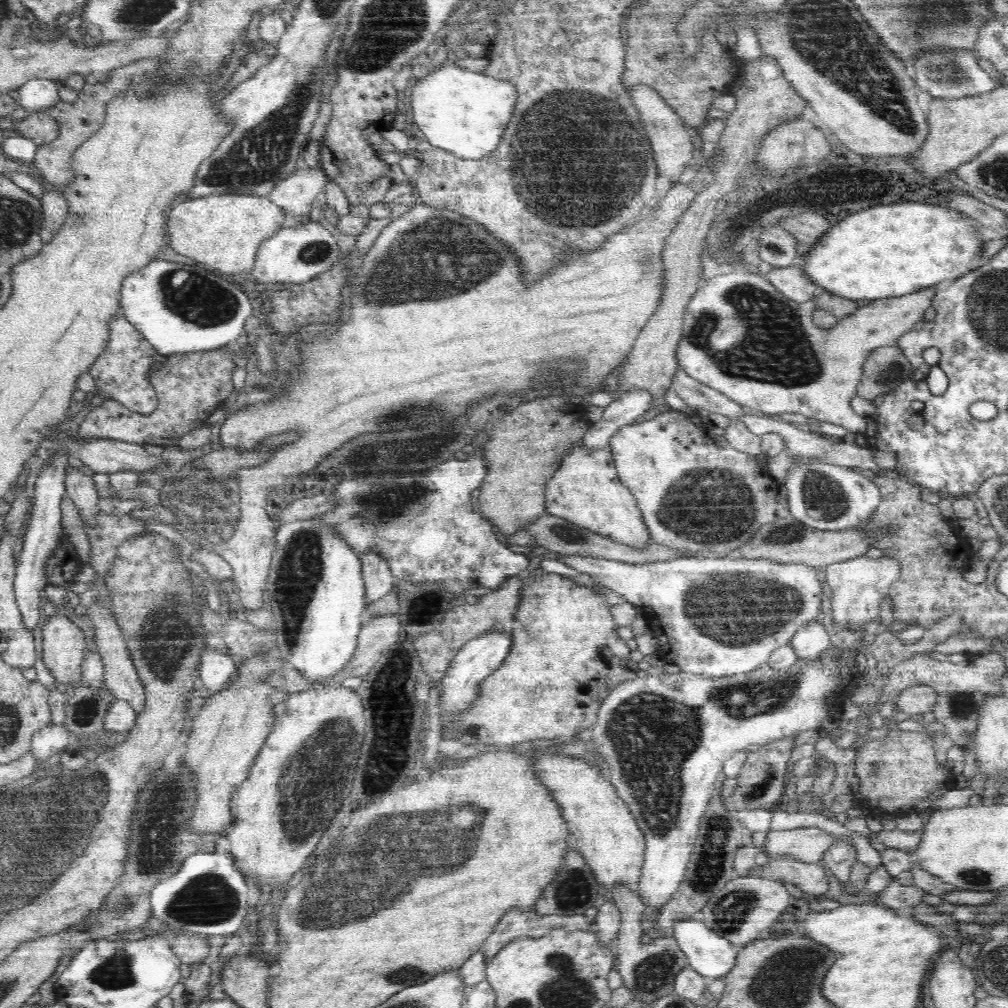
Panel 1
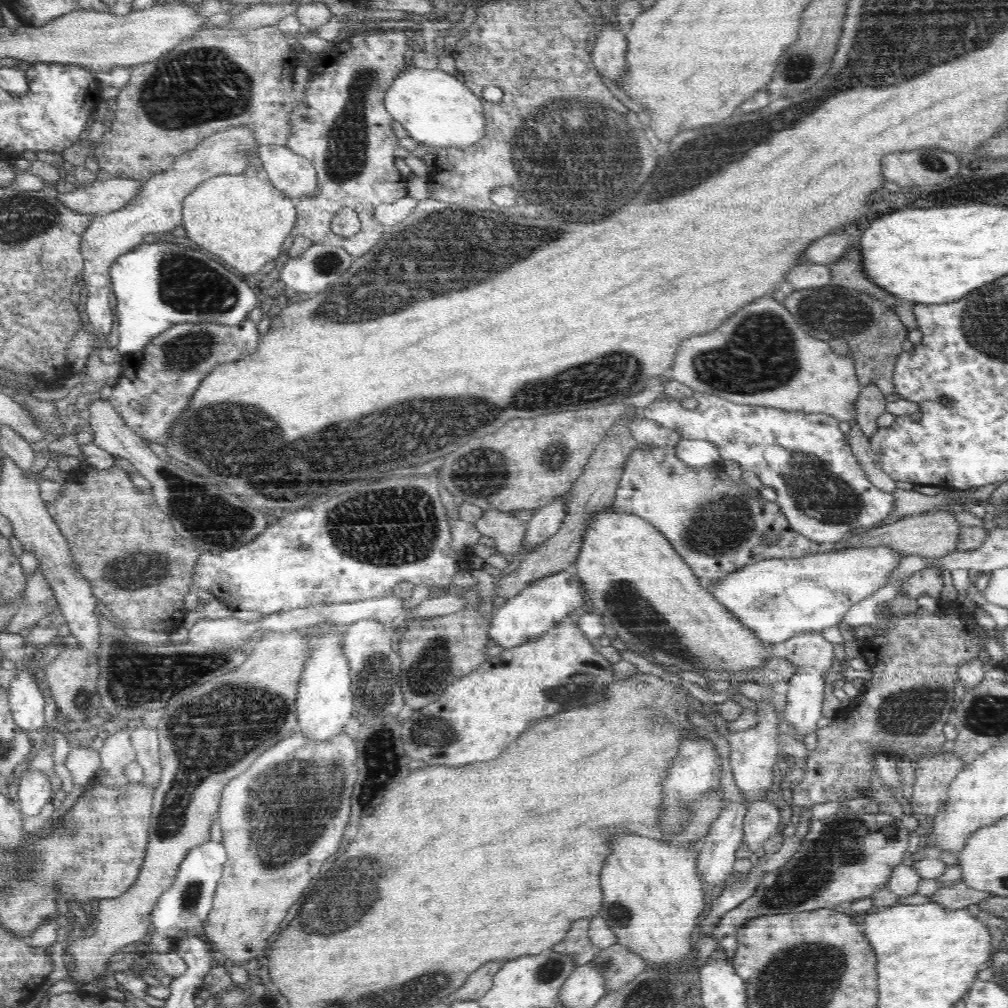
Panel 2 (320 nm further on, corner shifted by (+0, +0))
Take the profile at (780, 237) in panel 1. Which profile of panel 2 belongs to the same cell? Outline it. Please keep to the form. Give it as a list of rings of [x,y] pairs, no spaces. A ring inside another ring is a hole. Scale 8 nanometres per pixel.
[[[824,236],[818,242],[814,242],[808,252],[806,252],[806,260],[810,260],[812,264],[836,265],[841,257],[847,253],[846,250],[852,246],[852,241],[846,236]]]

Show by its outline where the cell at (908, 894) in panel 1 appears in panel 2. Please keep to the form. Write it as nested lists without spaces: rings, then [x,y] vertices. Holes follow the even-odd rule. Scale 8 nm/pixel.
[[[958,881],[952,886],[940,888],[928,897],[932,902],[944,905],[947,909],[962,910],[976,904],[976,902],[980,902],[980,900],[984,900],[984,898],[990,898],[990,896],[995,896],[995,894],[973,890],[964,882]]]

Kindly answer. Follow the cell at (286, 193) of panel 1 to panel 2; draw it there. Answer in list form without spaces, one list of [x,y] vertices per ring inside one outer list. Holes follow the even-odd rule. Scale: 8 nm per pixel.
[[[262,146],[259,158],[270,182],[291,200],[314,198],[318,192],[317,172],[312,162],[284,146]]]

